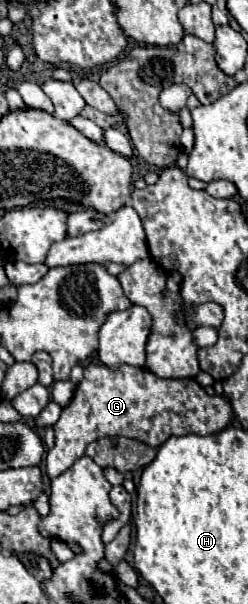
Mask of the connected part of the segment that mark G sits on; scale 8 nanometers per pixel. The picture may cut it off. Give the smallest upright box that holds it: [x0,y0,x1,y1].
[46,364,232,476]

